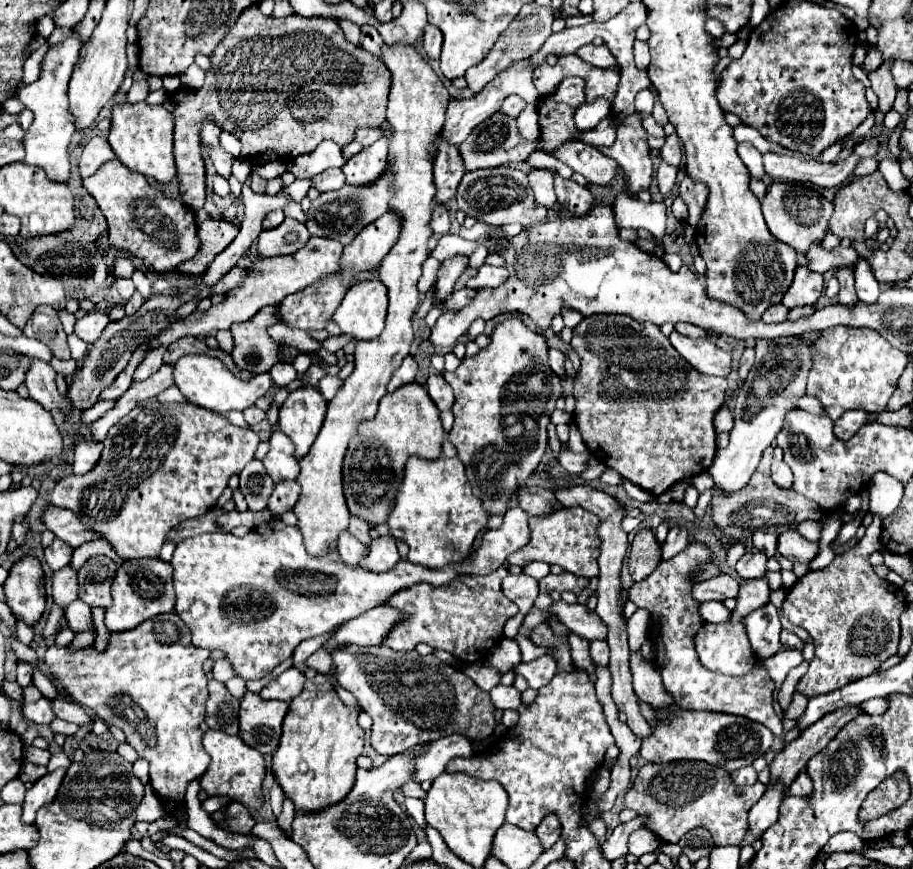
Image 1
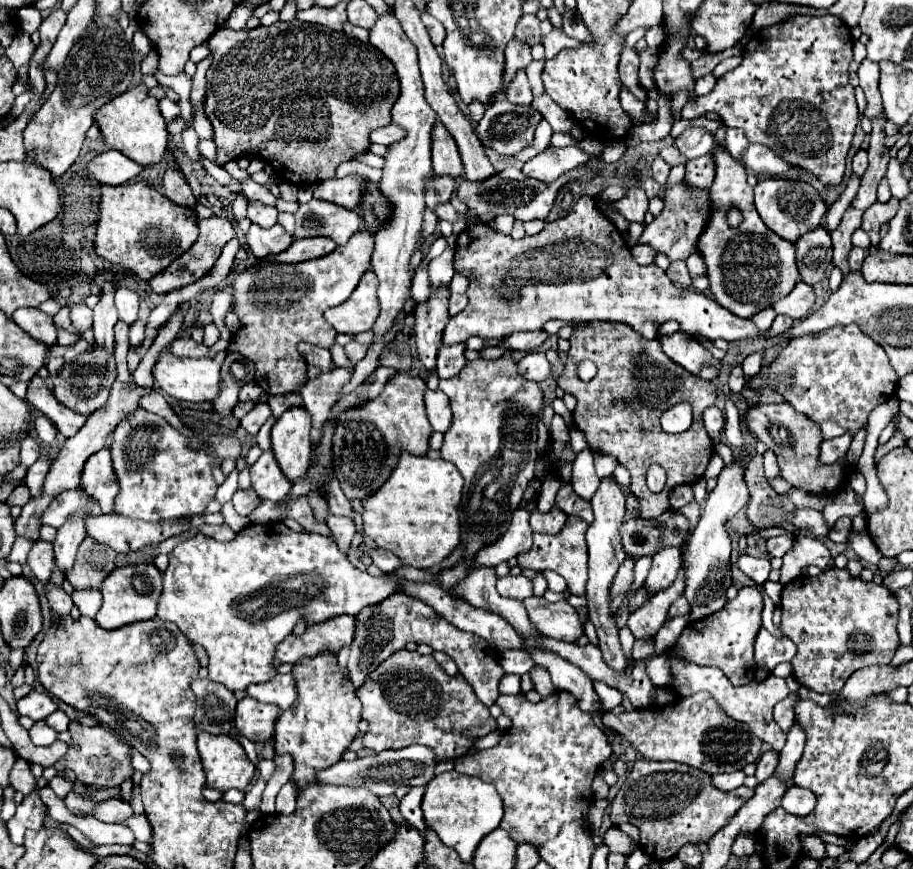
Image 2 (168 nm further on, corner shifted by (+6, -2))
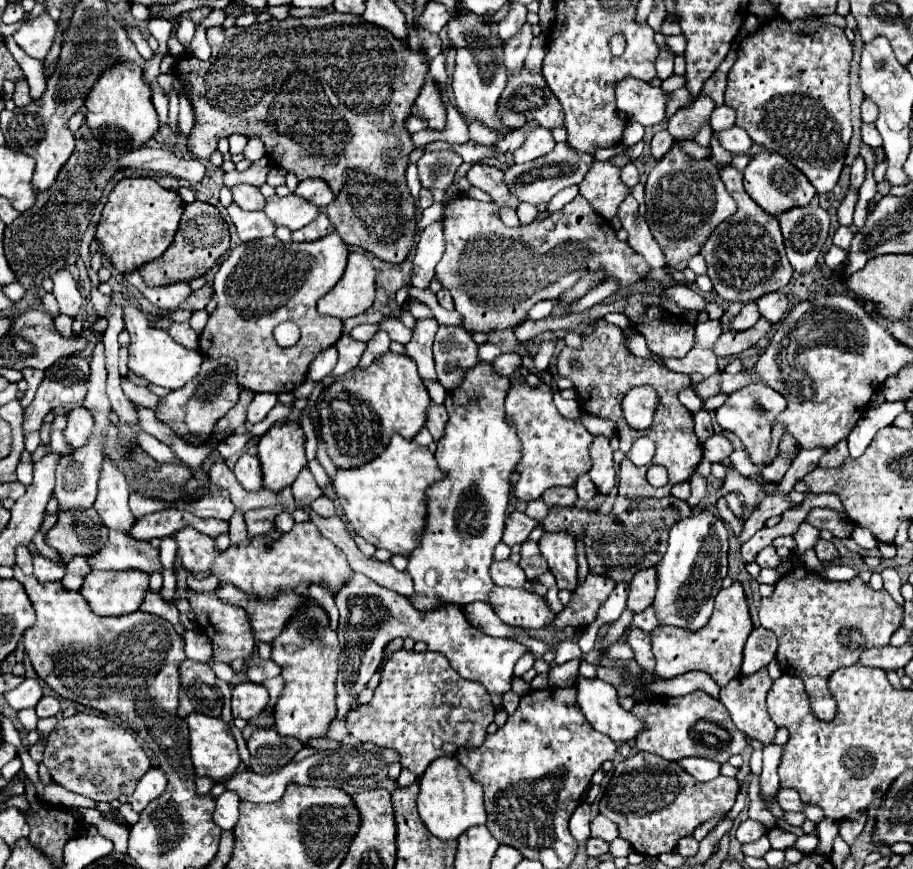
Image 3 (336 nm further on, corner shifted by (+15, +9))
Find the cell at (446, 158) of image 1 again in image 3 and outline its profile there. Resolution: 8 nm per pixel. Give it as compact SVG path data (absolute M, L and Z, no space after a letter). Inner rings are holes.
M428 78L424 82L420 96L416 98L416 106L412 108L412 114L420 114L420 118L428 118L428 128L444 130L444 126L446 126L446 106L442 102L440 88L432 78Z

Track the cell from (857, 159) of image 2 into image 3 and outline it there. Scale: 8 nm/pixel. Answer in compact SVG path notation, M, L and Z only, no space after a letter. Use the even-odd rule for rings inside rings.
M858 156L856 160L854 160L854 164L852 164L852 182L850 182L850 186L854 188L854 190L860 190L860 186L862 186L862 182L864 182L864 174L866 174L866 164L864 164L864 160L862 160L862 156Z

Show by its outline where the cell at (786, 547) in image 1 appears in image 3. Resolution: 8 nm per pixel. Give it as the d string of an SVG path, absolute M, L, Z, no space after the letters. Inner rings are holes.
M818 540L818 544L814 546L816 548L816 554L818 554L818 558L824 562L834 562L840 554L838 554L838 550L836 550L836 546L832 544L832 542L828 542L828 540Z

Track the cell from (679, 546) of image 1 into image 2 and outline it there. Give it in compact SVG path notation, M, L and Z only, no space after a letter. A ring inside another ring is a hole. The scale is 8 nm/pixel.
M667 547L653 555L653 565L647 575L645 587L655 593L657 589L665 589L677 577L681 567L681 547Z

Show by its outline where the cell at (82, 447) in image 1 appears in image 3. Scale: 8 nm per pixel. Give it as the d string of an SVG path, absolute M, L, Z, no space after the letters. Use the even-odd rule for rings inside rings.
M106 458L102 466L100 488L98 488L98 498L94 502L94 508L108 528L120 530L124 534L128 534L136 522L136 518L128 508L128 496L130 490L128 484L124 482L124 476Z

